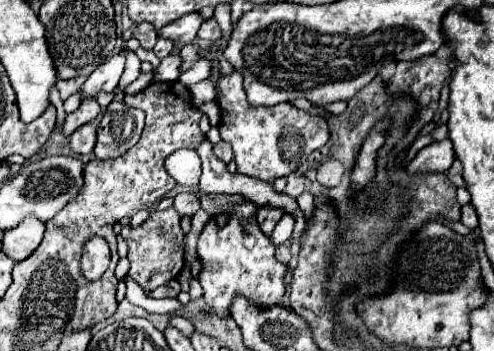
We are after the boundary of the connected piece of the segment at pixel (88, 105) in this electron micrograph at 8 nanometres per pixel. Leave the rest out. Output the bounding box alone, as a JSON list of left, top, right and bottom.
[63,98,101,138]

